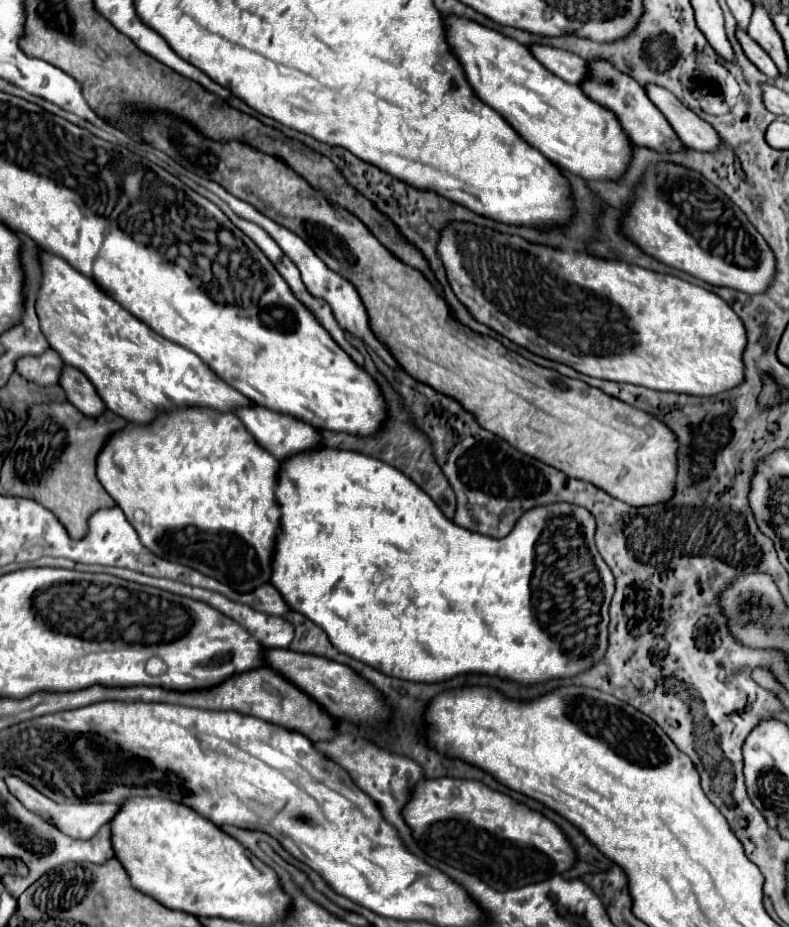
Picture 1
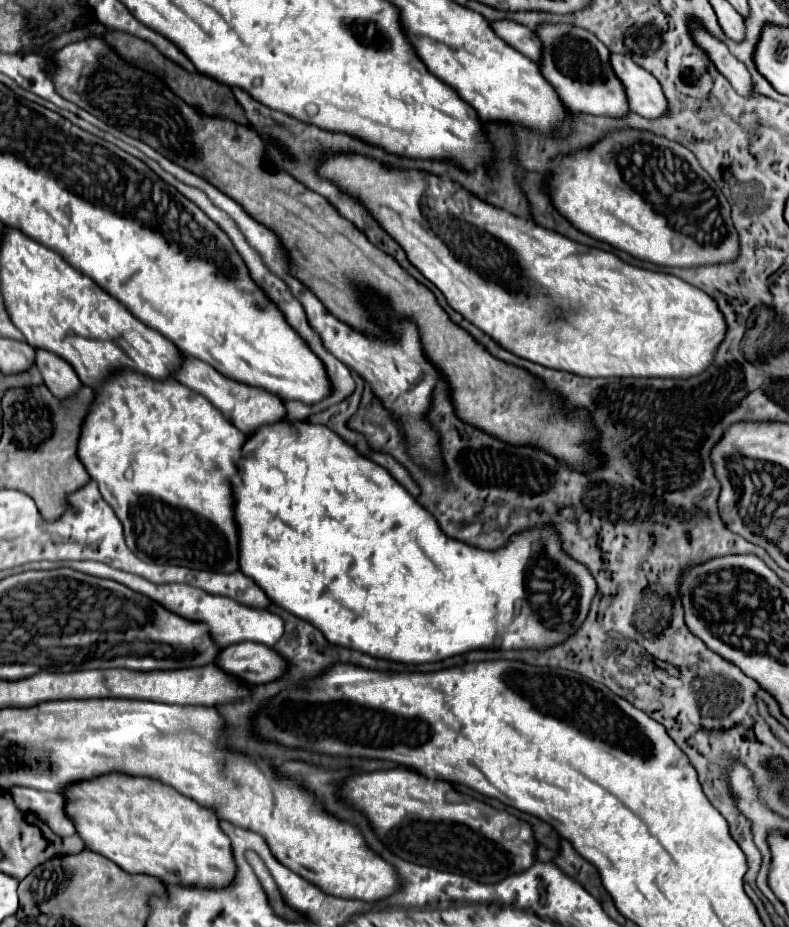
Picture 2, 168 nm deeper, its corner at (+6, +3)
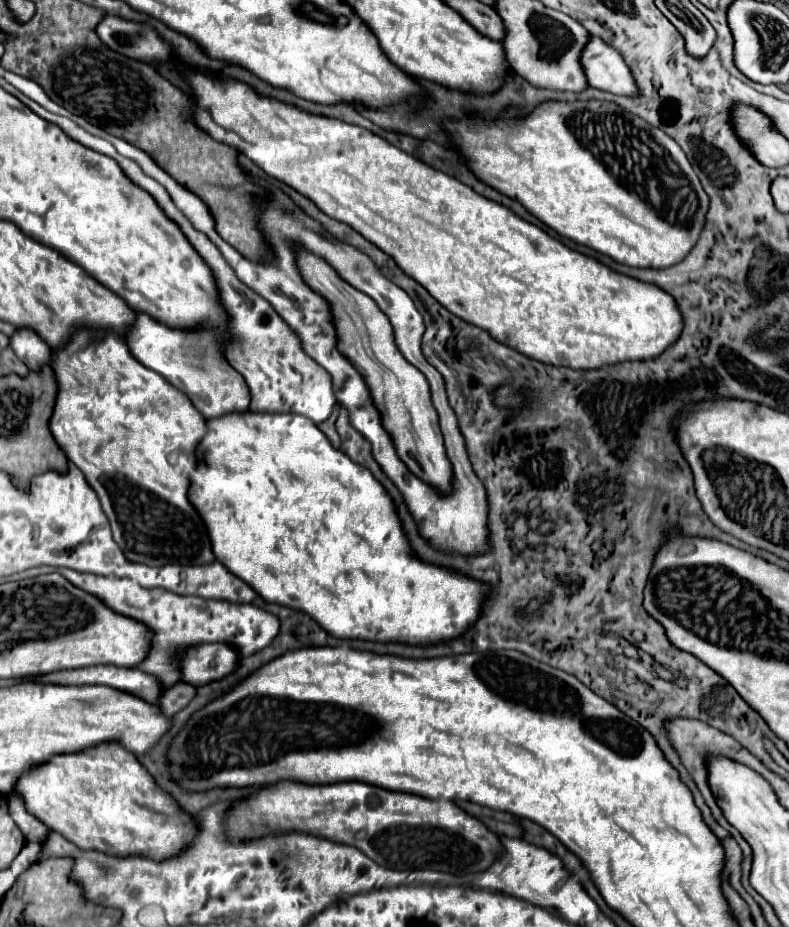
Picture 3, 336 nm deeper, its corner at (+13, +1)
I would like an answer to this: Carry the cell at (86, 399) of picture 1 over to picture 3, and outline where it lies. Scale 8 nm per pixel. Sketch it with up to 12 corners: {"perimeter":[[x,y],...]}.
{"perimeter":[[18,328],[10,348],[30,370],[48,364],[50,348],[32,328]]}

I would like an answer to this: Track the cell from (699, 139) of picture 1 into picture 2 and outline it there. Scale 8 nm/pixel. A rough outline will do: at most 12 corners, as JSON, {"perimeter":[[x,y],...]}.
{"perimeter":[[611,54],[633,112],[649,120],[669,114],[661,84],[631,58]]}

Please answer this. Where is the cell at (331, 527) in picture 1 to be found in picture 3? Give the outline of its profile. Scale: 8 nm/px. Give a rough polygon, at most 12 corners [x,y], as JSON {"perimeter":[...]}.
{"perimeter":[[294,412],[206,420],[212,552],[336,638],[480,614],[380,482]]}

